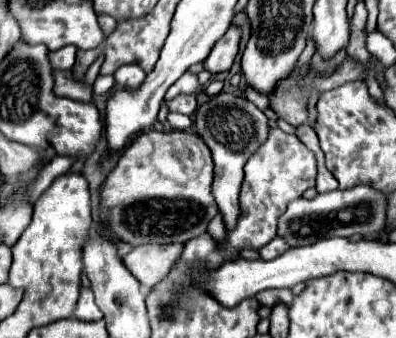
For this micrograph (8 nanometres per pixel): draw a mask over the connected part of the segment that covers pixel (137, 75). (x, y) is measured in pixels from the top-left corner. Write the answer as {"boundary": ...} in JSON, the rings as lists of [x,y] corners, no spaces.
{"boundary":[[[131,63],[131,65],[119,67],[119,69],[113,73],[113,77],[115,77],[115,81],[117,81],[119,87],[131,87],[131,89],[135,89],[135,87],[139,87],[139,83],[145,79],[145,71],[143,71],[139,65]]]}

